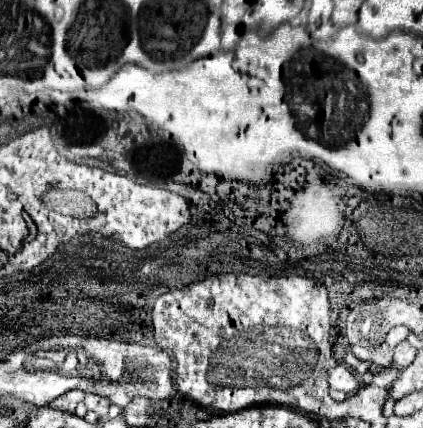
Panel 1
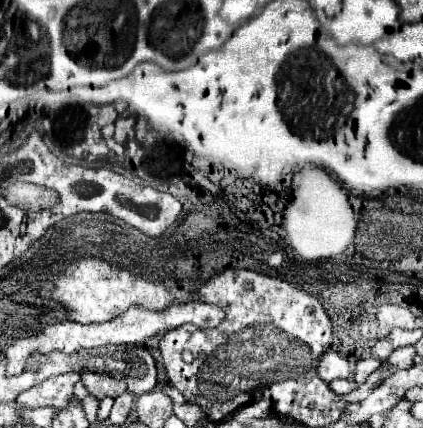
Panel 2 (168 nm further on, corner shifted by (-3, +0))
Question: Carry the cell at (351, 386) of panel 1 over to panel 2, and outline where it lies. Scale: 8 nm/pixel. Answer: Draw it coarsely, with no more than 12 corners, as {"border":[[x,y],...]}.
{"border":[[329,348],[317,364],[325,382],[349,378],[349,362]]}

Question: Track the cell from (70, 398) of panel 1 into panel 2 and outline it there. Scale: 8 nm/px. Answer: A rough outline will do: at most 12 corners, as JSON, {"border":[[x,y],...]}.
{"border":[[77,372],[51,376],[19,394],[21,408],[63,408]]}

